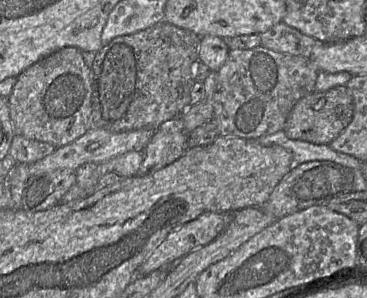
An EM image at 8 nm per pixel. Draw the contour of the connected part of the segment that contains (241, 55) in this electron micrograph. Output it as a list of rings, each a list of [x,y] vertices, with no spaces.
[[[262,45],[252,49],[229,50],[228,57],[217,71],[217,83],[213,95],[214,120],[220,135],[245,139],[258,139],[283,130],[294,105],[315,91],[318,69],[302,56],[280,53]]]

